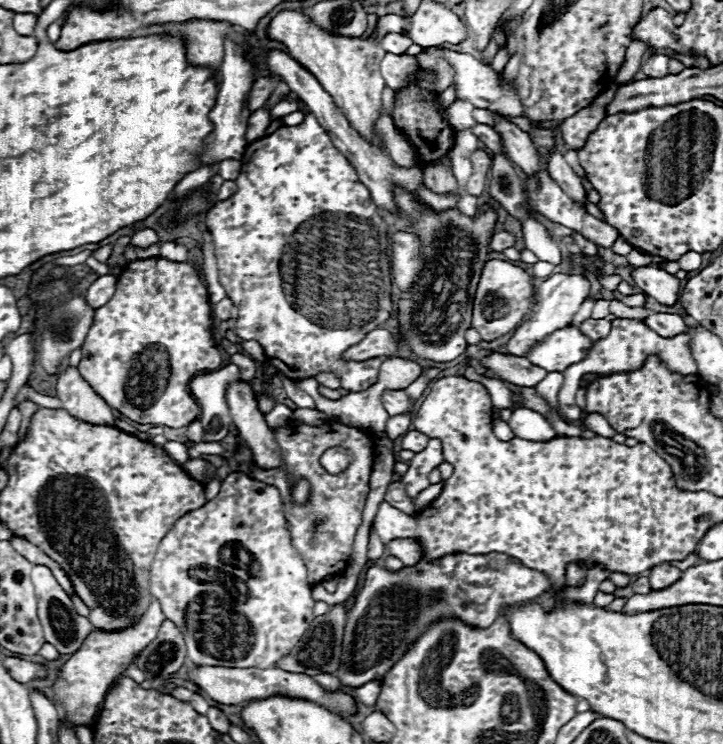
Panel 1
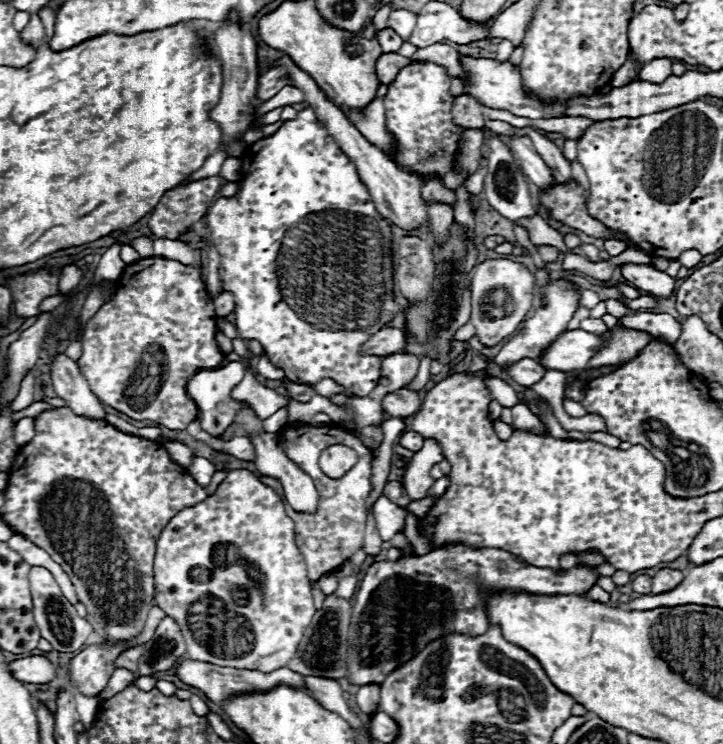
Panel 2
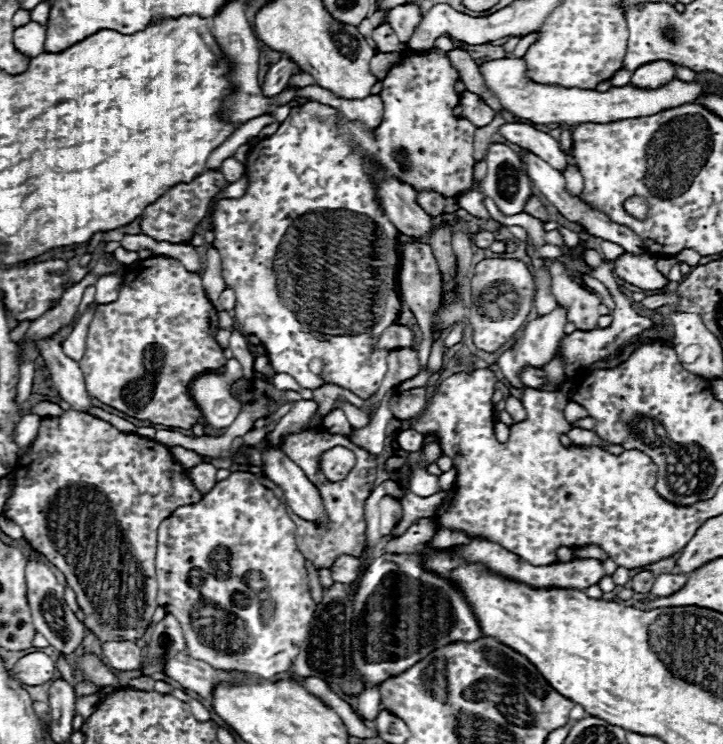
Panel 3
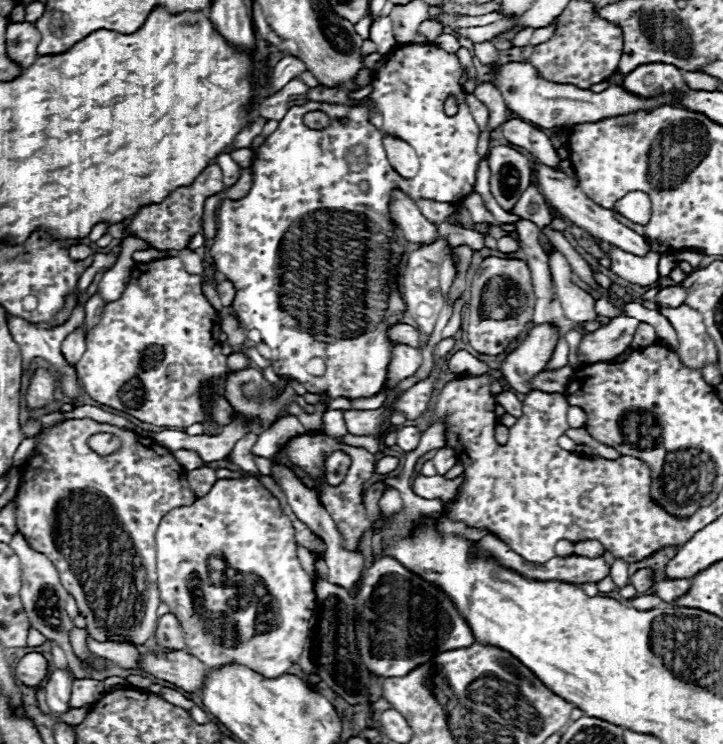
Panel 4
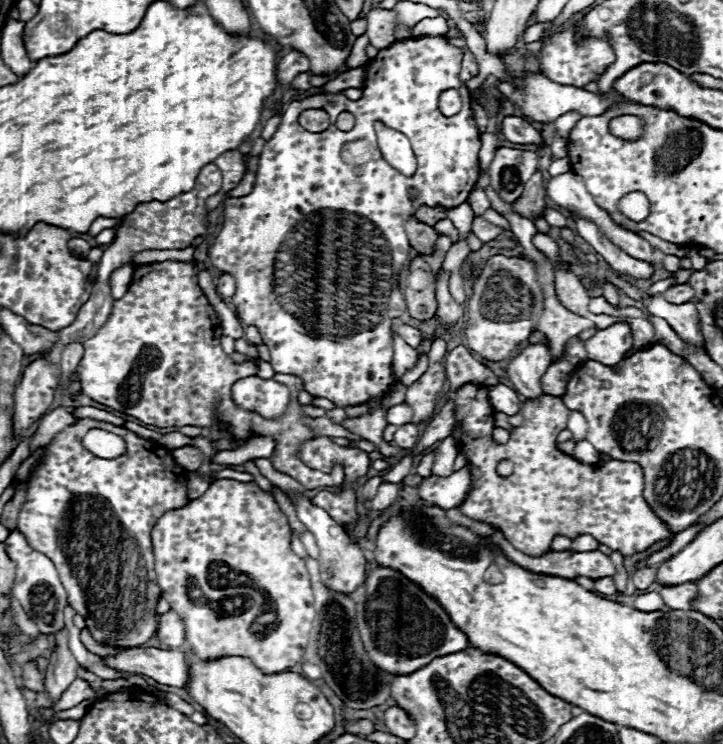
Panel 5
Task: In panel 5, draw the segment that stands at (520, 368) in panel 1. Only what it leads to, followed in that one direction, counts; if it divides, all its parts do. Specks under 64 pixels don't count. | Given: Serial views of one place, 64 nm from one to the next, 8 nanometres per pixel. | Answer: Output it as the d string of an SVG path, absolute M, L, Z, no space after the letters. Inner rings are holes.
M560 360L550 364L550 368L542 376L542 392L552 396L562 396L566 392L566 384L570 382L574 366L568 364L568 360Z

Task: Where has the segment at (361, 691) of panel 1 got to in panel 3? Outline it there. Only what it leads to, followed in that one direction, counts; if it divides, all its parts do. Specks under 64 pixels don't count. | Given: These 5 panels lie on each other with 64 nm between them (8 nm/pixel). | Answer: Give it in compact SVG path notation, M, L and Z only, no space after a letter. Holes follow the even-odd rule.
M374 686L358 696L358 714L364 720L374 720L378 712L380 712L380 690L378 686Z

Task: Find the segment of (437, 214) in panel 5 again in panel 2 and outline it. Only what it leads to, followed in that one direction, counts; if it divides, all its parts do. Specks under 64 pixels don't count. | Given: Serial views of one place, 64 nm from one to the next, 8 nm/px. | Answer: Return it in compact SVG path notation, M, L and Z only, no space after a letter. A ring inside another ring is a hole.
M426 180L422 186L422 198L424 200L438 200L438 202L448 202L448 204L456 204L456 192L446 188L442 184L442 180Z

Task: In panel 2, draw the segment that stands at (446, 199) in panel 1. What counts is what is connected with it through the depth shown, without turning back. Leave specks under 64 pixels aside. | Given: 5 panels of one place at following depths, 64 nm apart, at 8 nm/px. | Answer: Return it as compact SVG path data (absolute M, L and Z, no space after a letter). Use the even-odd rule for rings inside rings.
M438 202L426 204L426 206L428 206L428 218L430 218L430 232L438 242L444 242L446 230L454 218L454 208L450 204L438 204Z

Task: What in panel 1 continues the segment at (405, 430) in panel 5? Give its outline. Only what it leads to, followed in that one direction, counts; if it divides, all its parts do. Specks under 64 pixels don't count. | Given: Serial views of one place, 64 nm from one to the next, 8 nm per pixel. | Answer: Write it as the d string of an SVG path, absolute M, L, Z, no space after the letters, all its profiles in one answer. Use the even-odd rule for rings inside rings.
M410 430L410 432L406 432L404 436L402 436L402 448L404 450L412 450L412 452L422 452L422 448L426 448L426 444L428 444L428 436L426 434L422 434L422 432L418 432L418 430Z

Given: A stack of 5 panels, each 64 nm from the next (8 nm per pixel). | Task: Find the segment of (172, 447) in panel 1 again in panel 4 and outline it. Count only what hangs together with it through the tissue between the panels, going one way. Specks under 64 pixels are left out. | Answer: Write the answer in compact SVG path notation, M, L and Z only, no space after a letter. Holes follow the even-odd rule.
M176 450L176 452L172 452L172 454L174 454L174 458L178 460L178 464L182 464L186 470L194 470L194 468L204 466L202 458L200 458L196 452L192 452L192 450Z

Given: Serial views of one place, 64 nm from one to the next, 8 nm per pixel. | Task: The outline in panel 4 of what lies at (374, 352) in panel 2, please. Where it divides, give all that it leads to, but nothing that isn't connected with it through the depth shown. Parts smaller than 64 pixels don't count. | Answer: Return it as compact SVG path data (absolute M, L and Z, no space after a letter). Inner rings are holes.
M396 324L392 326L388 332L388 338L392 342L400 342L400 344L410 344L412 348L420 346L420 332L408 324Z

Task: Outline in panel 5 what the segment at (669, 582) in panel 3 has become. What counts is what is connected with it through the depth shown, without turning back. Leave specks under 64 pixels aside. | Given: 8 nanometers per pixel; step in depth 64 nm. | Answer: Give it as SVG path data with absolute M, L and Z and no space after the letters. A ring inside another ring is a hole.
M686 582L686 584L678 584L678 586L662 586L660 588L660 596L664 600L664 604L672 610L692 610L690 602L696 596L696 584L694 582Z

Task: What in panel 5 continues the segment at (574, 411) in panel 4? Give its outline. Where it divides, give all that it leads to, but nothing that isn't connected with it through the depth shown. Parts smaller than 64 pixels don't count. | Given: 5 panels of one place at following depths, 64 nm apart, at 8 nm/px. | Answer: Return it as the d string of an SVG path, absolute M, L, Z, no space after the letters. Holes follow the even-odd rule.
M572 412L568 418L568 430L574 434L574 440L586 438L586 418L580 412Z

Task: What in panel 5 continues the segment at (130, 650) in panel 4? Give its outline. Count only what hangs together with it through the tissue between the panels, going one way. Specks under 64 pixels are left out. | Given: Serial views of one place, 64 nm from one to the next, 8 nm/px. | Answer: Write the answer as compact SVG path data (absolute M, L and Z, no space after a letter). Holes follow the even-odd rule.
M82 630L82 642L84 642L84 646L86 646L92 654L96 654L96 656L114 656L114 652L124 652L124 650L126 650L126 648L114 648L114 646L96 642L96 640L90 636L88 630Z

